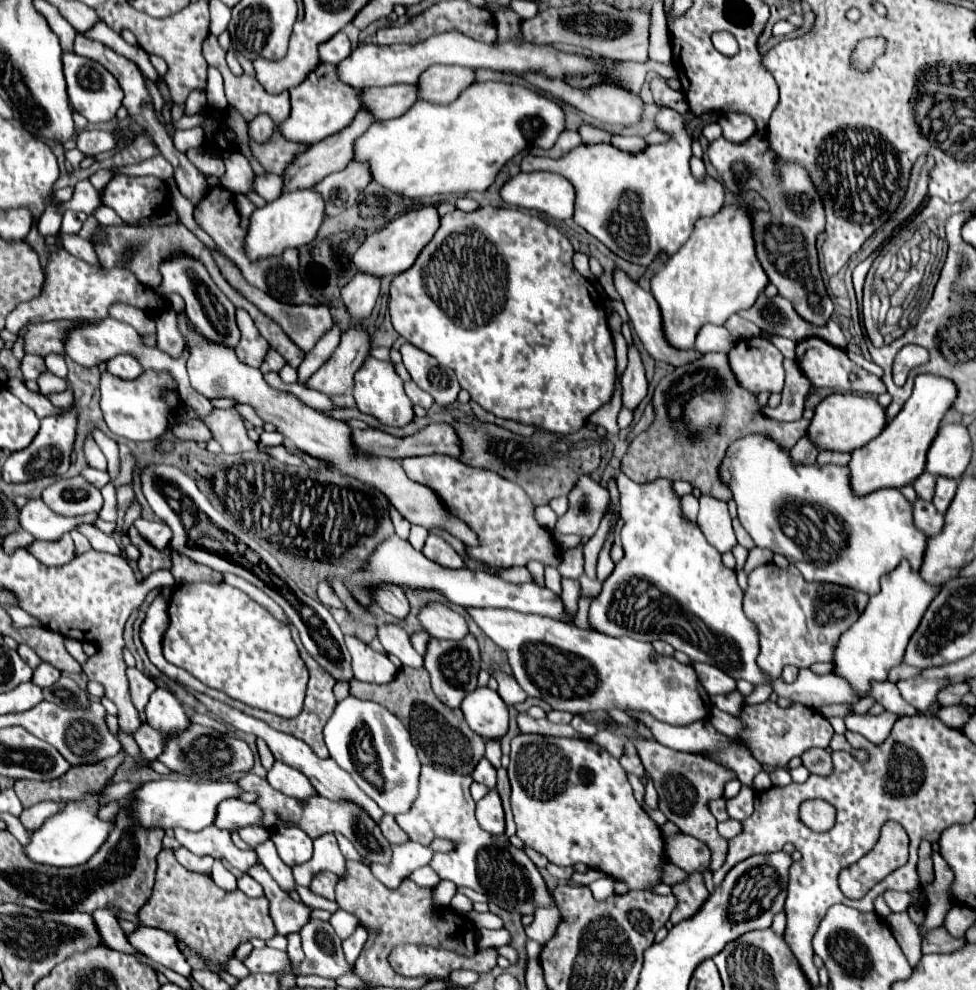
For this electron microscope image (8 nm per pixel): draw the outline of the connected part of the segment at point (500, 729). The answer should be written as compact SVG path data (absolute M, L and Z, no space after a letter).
M487 687L467 693L461 711L465 713L469 727L485 741L501 741L509 729L507 705L497 695L497 691L491 691Z

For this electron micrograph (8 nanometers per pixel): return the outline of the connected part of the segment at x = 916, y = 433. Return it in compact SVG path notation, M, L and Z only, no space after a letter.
M931 373L917 375L913 395L903 405L899 415L887 423L883 433L853 451L849 469L851 469L851 487L857 495L869 495L883 487L903 487L913 483L923 471L927 461L927 449L939 433L941 419L949 411L957 397L957 389L953 381L945 377L935 377Z

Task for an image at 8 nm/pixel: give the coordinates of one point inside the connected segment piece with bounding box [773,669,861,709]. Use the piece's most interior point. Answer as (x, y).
(812, 690)

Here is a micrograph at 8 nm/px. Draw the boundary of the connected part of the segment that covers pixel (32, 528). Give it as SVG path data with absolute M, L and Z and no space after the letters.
M31 499L21 509L21 527L35 535L35 539L43 541L55 541L61 535L75 529L75 525L83 523L87 517L59 517L57 513L51 513L51 509L41 499Z

